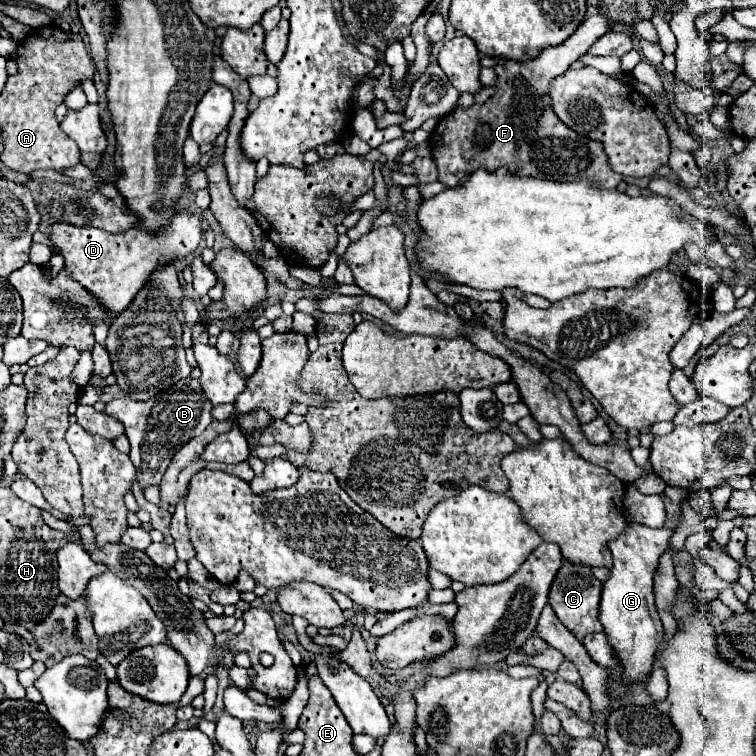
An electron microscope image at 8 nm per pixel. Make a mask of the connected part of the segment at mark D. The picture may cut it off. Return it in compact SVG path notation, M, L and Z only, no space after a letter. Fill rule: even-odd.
M188 210L174 212L170 222L156 232L148 232L144 228L130 228L128 232L110 234L100 228L80 228L80 226L68 224L68 222L56 222L50 230L50 240L54 242L58 252L64 256L64 262L66 262L68 270L72 272L72 278L78 280L84 288L88 288L102 304L108 306L108 312L114 312L114 314L120 314L122 310L126 310L130 306L132 298L148 284L148 280L152 278L152 274L156 270L164 268L166 264L184 260L188 254L196 252L196 248L200 244L200 236L202 236L200 216L194 212L188 212Z

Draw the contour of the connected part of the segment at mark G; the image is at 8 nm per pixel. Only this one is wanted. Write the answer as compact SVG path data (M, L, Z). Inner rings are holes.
M628 522L618 538L608 542L614 564L610 568L608 580L602 584L600 622L612 648L616 648L616 656L620 656L622 660L624 682L636 682L650 674L656 648L662 642L664 630L654 608L652 578L658 566L658 558L664 548L668 548L668 538L671 538L676 529L666 526L652 529L636 522Z

